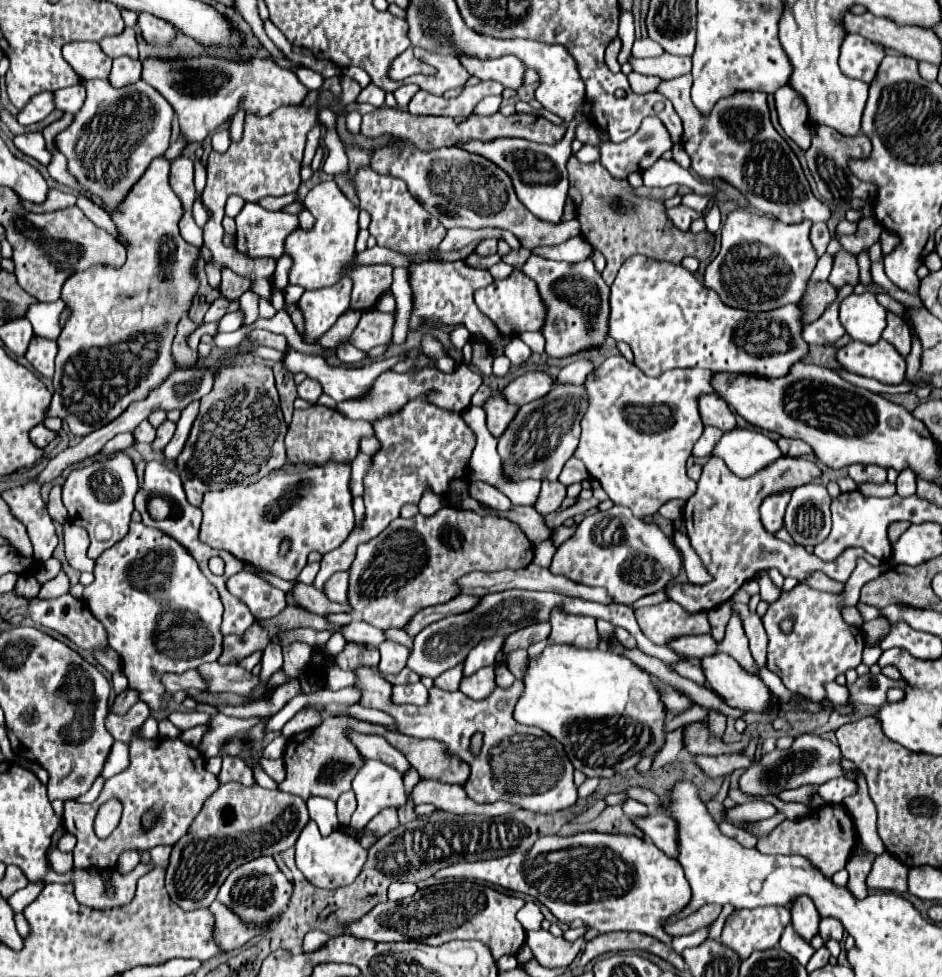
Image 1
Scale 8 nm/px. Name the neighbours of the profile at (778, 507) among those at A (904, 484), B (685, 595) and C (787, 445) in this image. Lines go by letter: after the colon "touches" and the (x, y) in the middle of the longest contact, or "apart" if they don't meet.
A: apart
B: touches (759, 510)
C: apart

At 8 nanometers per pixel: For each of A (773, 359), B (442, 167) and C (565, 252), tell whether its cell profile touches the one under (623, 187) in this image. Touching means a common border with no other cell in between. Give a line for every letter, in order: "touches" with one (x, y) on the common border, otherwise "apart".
A: touches (645, 256)
B: touches (580, 224)
C: touches (588, 241)

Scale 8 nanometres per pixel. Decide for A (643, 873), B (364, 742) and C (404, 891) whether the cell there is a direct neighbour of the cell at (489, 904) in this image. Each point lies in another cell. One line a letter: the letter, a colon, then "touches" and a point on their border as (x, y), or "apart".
A: touches (470, 879)
B: apart
C: touches (404, 898)

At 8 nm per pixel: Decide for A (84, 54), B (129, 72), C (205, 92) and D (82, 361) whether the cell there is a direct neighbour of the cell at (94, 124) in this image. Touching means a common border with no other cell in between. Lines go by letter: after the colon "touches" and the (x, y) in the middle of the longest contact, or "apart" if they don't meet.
A: touches (97, 78)
B: touches (122, 87)
C: touches (159, 92)
D: touches (137, 181)

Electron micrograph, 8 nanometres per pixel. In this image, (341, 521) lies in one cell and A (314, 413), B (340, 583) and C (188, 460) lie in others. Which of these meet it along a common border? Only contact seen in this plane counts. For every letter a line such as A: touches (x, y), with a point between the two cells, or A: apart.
A: touches (331, 461)
B: apart
C: touches (235, 484)

